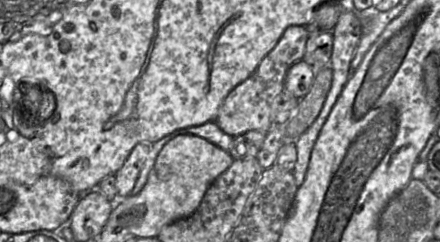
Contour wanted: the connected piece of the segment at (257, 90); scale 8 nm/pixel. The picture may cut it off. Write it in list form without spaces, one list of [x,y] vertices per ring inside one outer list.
[[[288,26],[275,47],[250,75],[224,97],[214,120],[224,133],[236,137],[252,130],[267,132],[271,128],[271,105],[284,90],[284,80],[288,69],[295,62],[302,60],[308,36],[309,33],[305,26]]]

